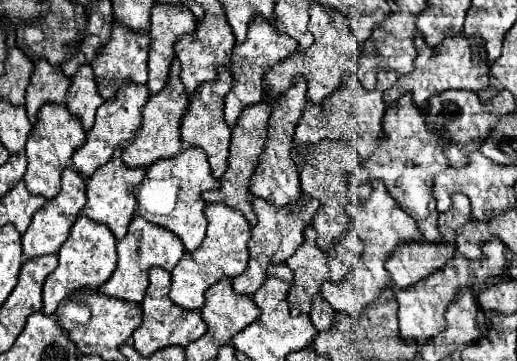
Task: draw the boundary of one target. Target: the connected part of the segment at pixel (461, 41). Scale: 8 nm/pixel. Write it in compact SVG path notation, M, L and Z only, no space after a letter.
M446 33L442 43L438 47L430 47L422 35L416 35L414 45L418 49L418 57L414 59L414 71L408 75L400 75L394 87L390 87L384 93L384 99L398 99L402 93L410 91L414 97L414 103L422 109L428 107L428 99L434 93L446 91L446 89L468 89L468 91L482 91L488 87L488 66L485 62L476 64L472 61L472 45L484 45L481 37L466 37L466 35L452 35Z

